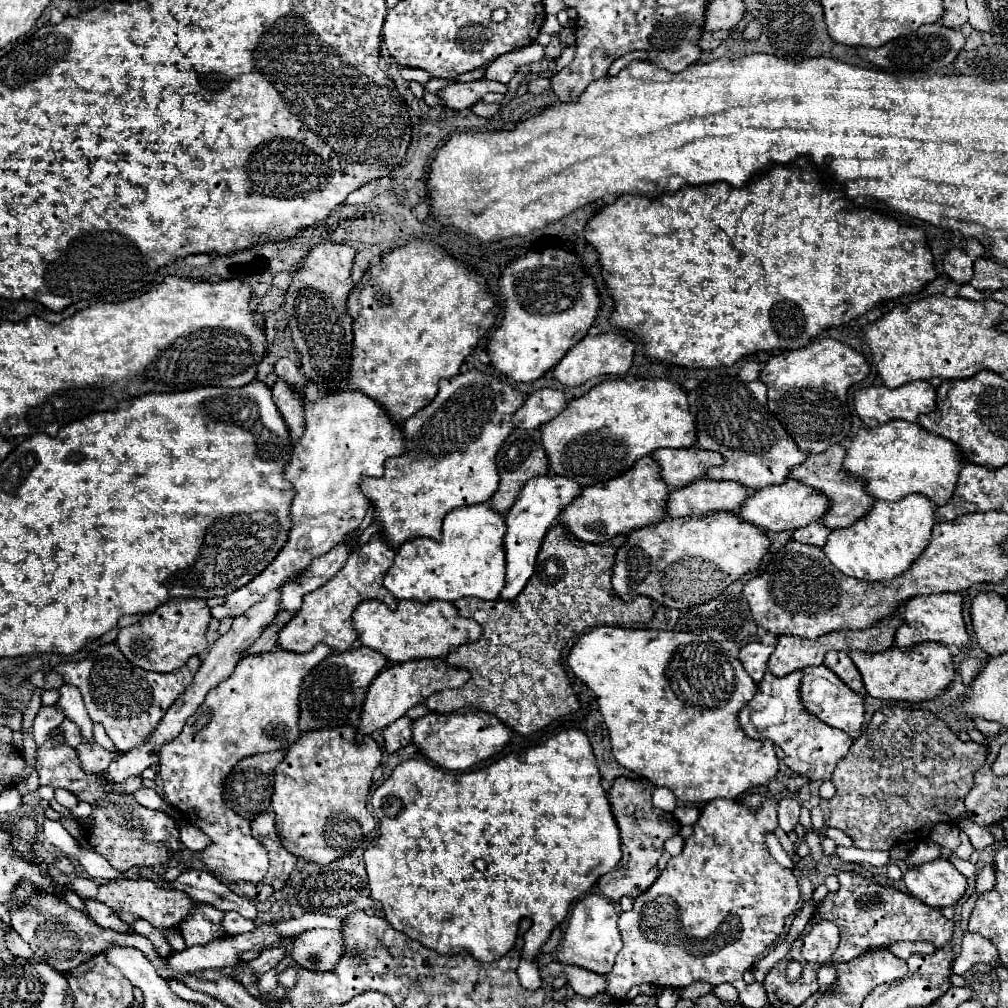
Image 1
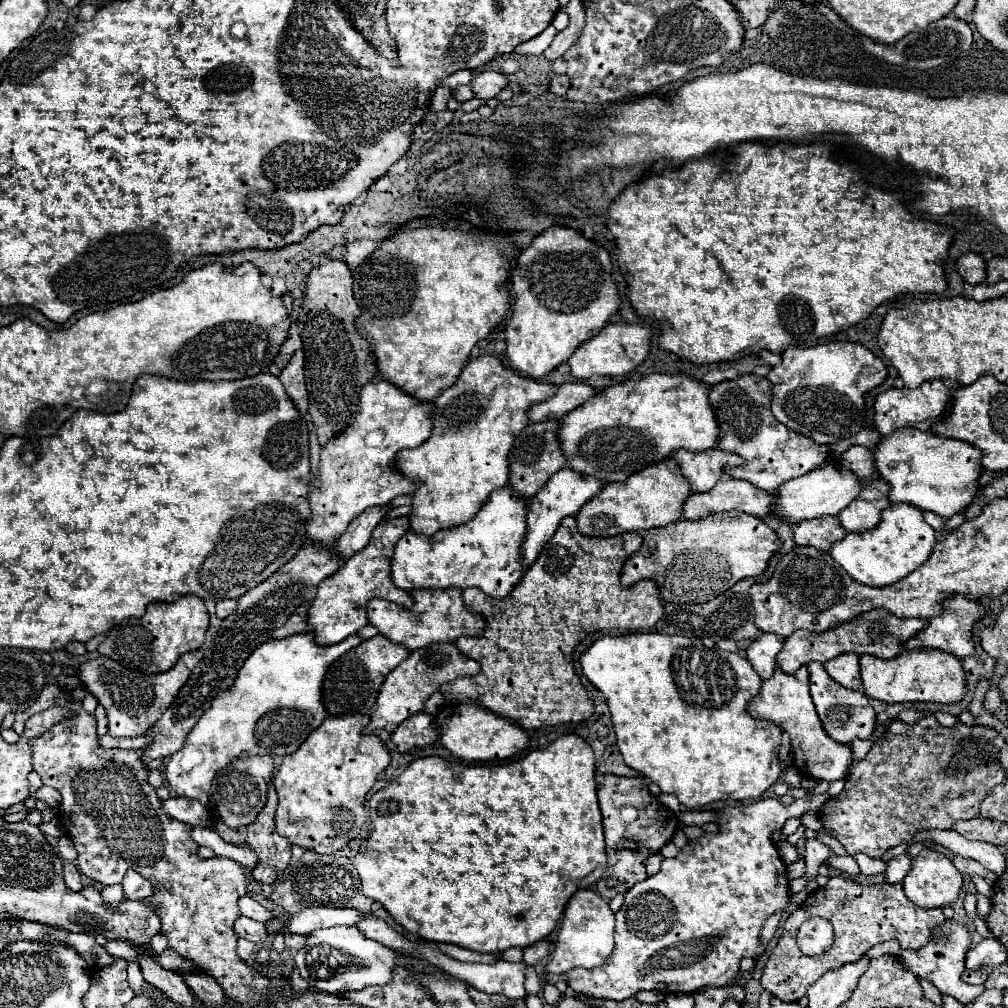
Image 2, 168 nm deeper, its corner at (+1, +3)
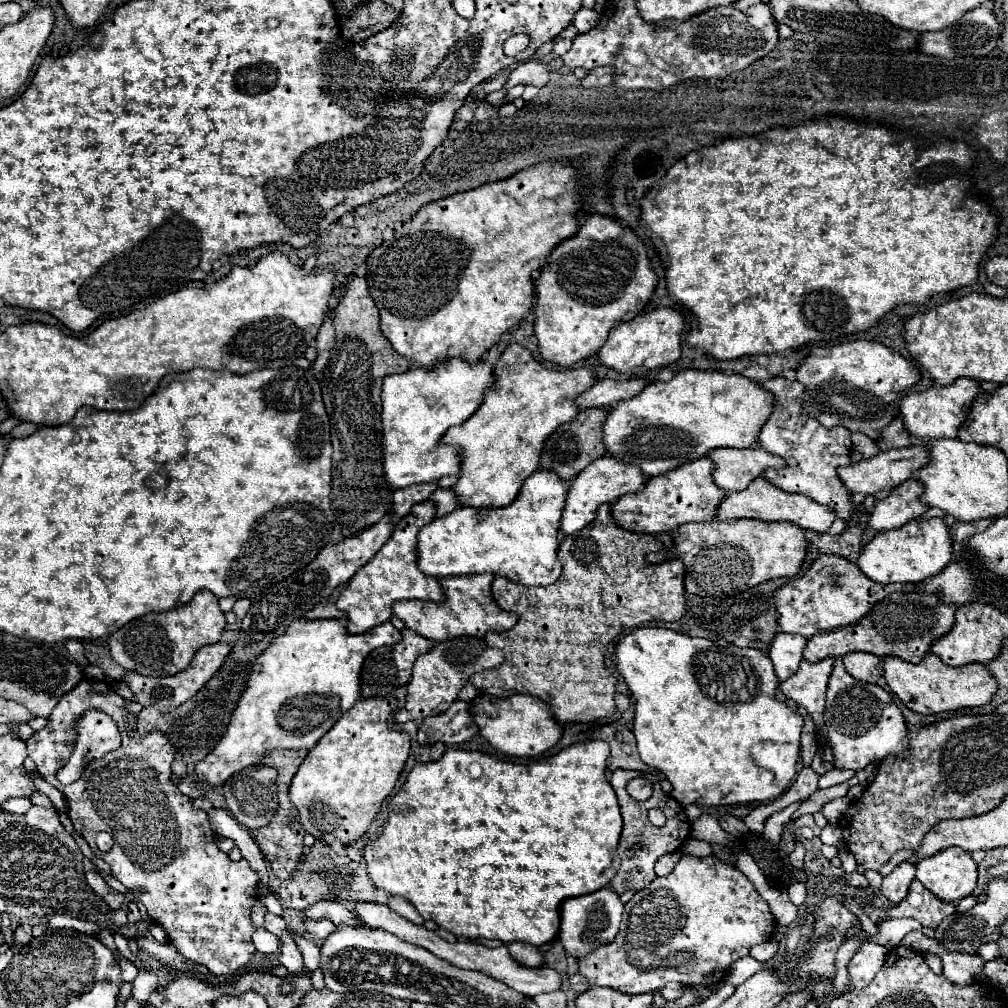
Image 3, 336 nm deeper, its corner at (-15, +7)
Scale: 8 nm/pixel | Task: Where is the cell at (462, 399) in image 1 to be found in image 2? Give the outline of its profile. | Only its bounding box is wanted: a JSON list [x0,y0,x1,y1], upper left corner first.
[396,354,556,536]

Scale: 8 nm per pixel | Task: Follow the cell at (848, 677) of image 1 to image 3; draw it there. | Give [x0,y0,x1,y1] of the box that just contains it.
[844,652,882,682]

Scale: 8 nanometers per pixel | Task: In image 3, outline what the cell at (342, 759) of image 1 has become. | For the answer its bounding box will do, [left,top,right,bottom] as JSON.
[290,697,410,844]

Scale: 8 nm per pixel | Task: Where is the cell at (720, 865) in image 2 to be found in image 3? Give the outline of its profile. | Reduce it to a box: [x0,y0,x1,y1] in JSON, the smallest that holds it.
[578,856,774,994]

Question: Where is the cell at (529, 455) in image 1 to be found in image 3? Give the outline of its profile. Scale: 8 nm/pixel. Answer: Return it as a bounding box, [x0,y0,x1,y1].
[540,408,610,482]

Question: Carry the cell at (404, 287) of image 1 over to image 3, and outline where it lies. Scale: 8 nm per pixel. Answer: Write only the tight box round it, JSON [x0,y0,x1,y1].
[366,160,580,368]

